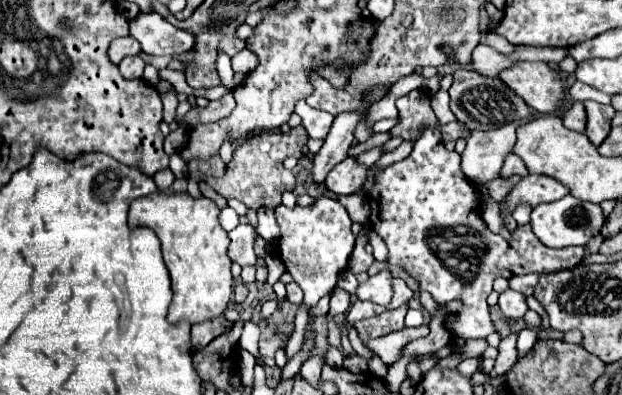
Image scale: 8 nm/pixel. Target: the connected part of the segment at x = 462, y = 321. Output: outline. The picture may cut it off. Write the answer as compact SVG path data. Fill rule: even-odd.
M438 128L424 130L420 140L416 142L412 154L406 160L400 160L388 168L376 168L374 172L374 188L370 190L370 224L372 230L386 242L388 246L388 262L400 264L410 276L416 278L420 290L426 290L436 298L436 302L444 303L460 300L462 308L456 312L456 320L448 330L454 330L456 338L486 338L488 334L496 332L490 320L488 310L488 294L492 292L492 282L498 276L518 276L518 274L532 274L532 272L560 272L578 266L584 258L584 246L578 248L548 248L544 246L530 226L518 226L510 240L492 234L482 220L482 202L476 186L464 176L460 168L460 154L448 152L442 144L442 134Z

